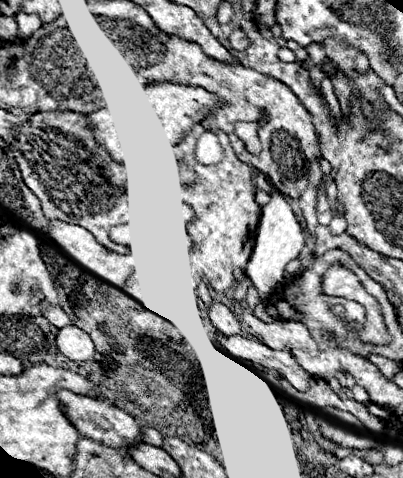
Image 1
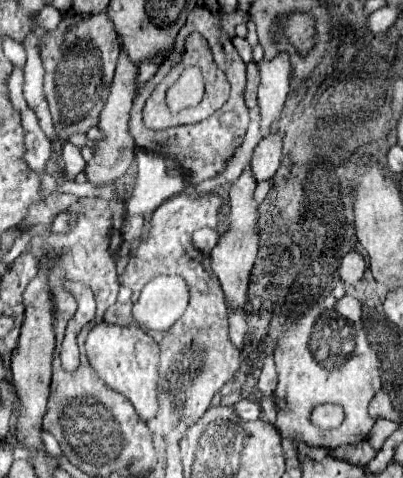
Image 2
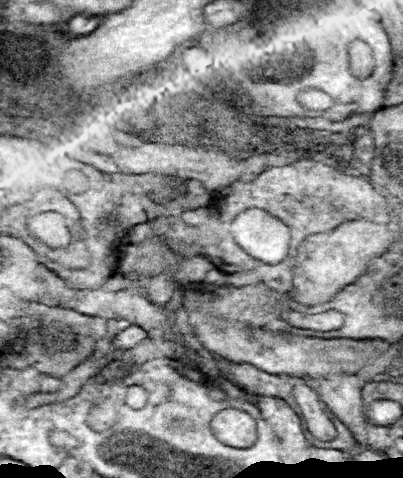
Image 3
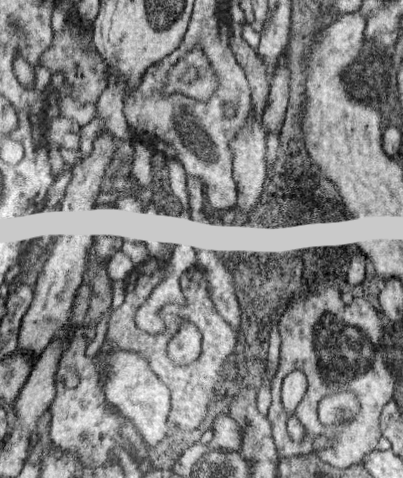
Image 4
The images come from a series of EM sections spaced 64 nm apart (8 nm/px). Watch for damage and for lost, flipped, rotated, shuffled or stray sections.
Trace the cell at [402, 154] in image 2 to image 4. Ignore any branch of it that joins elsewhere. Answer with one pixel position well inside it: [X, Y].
[392, 139]

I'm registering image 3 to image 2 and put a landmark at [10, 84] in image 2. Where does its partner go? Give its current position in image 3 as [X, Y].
[60, 405]

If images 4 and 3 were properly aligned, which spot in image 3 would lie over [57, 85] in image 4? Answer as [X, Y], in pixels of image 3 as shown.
[73, 356]

